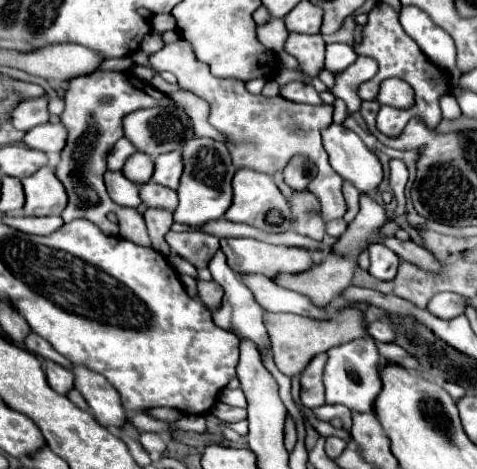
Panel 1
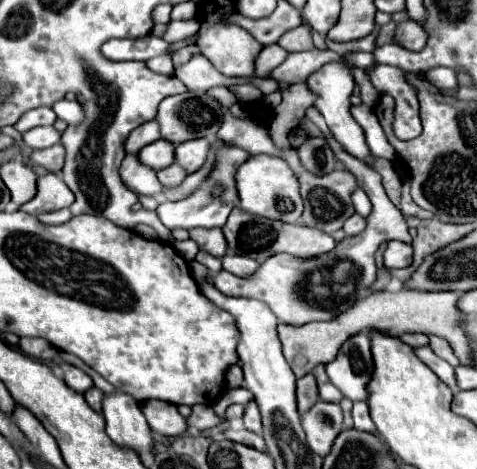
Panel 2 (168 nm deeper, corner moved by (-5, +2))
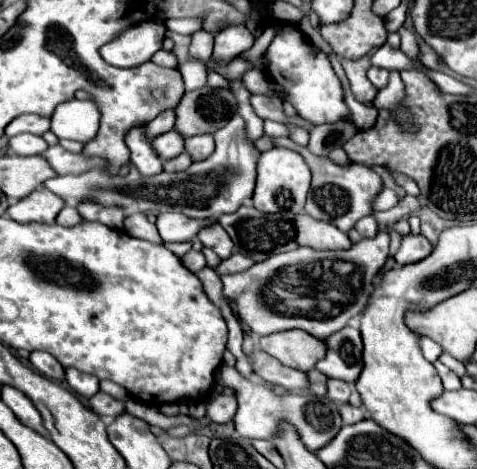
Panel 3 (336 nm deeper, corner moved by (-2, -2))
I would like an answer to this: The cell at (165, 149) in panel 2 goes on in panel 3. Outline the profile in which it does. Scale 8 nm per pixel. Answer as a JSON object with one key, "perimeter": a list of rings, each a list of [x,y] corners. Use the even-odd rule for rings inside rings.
{"perimeter":[[[167,131],[165,135],[159,135],[157,139],[153,139],[151,145],[153,145],[157,157],[163,161],[173,159],[183,153],[183,139],[181,139],[181,135],[177,135],[177,131]]]}

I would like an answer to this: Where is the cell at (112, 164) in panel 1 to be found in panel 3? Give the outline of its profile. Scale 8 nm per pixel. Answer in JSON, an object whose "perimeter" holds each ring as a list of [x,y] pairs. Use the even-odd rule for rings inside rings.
{"perimeter":[[[173,109],[165,111],[165,115],[159,115],[151,123],[147,123],[145,125],[145,135],[147,135],[147,139],[155,139],[155,137],[159,137],[165,131],[171,131],[171,129],[173,129]]]}

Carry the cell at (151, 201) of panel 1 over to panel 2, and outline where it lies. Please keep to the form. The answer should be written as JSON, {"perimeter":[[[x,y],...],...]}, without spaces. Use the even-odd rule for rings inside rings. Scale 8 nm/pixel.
{"perimeter":[[[172,163],[170,167],[158,171],[158,179],[160,179],[160,183],[162,183],[164,187],[176,187],[176,185],[180,185],[186,177],[188,177],[188,173],[186,173],[178,163]]]}

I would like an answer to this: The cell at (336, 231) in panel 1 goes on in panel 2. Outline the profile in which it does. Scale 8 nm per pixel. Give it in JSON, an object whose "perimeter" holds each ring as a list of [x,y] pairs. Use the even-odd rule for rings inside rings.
{"perimeter":[[[352,215],[346,223],[344,223],[344,231],[348,233],[348,235],[358,235],[358,233],[362,233],[366,229],[366,217],[362,217],[362,215]]]}

